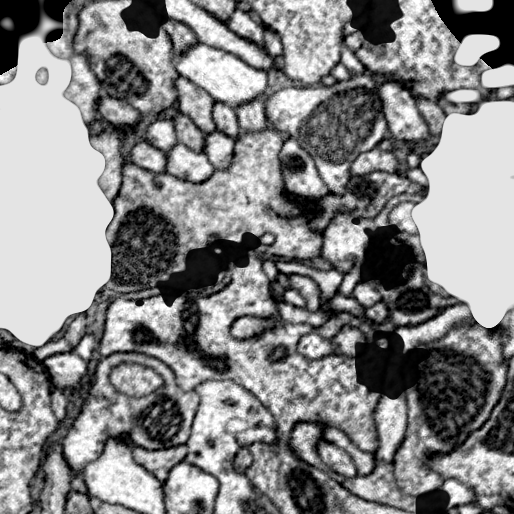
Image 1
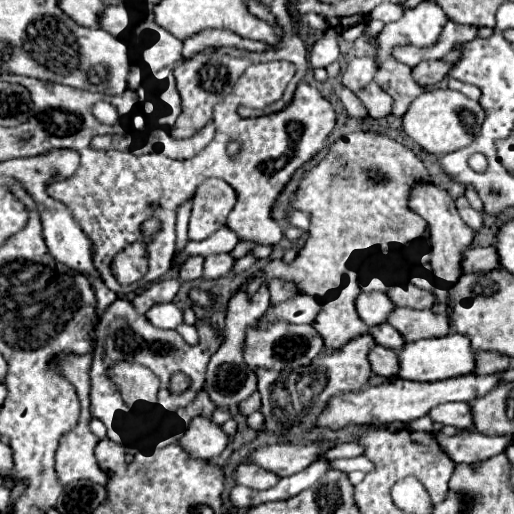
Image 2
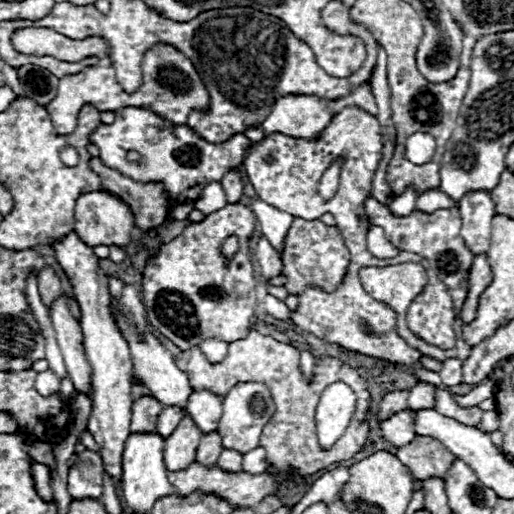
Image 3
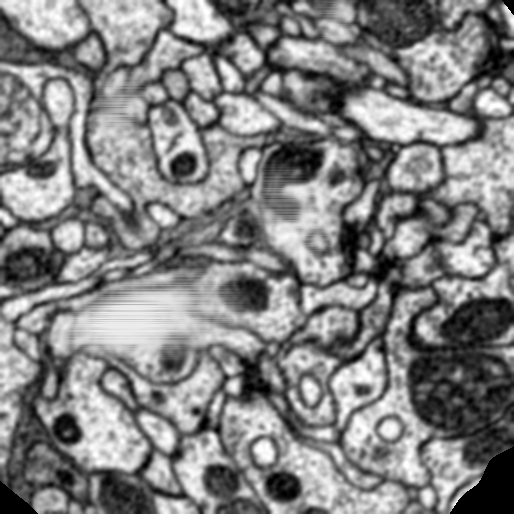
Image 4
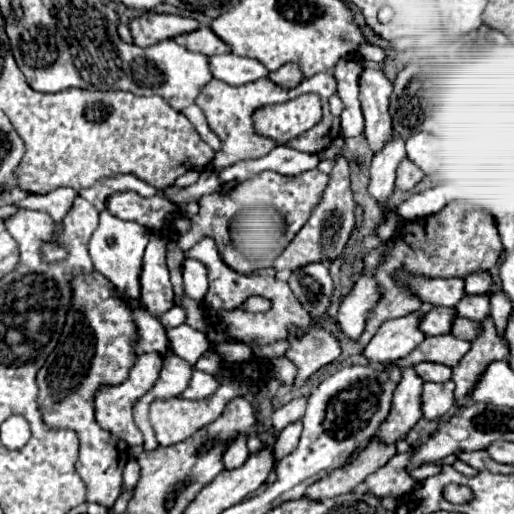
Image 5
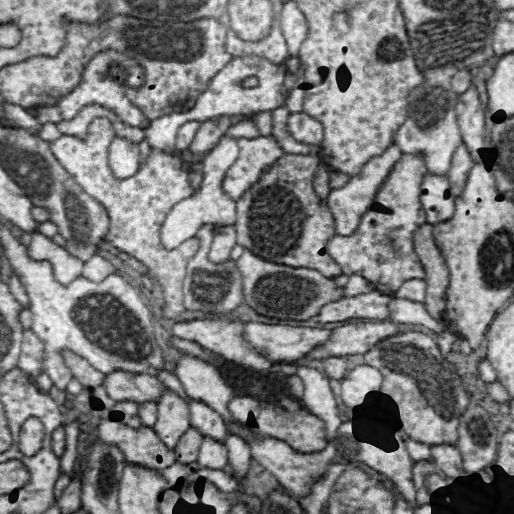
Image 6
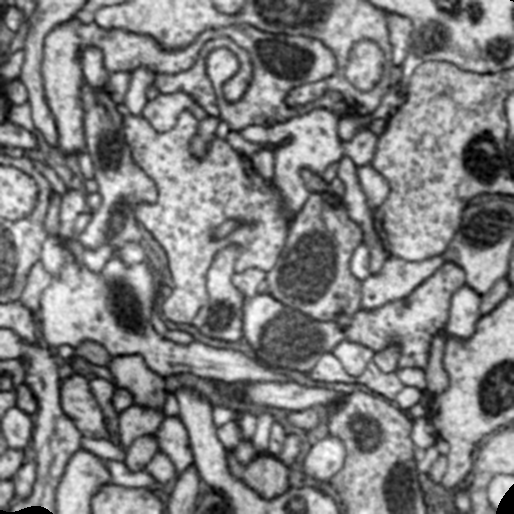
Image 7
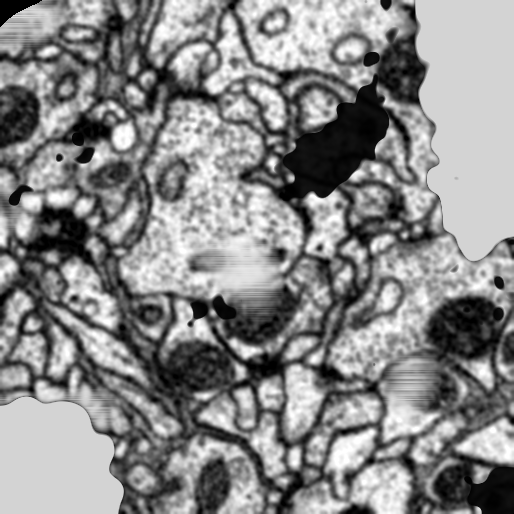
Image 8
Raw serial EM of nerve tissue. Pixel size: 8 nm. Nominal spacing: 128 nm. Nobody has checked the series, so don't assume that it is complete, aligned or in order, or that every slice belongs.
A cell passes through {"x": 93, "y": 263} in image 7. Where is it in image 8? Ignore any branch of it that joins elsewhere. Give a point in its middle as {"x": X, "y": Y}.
{"x": 84, "y": 206}

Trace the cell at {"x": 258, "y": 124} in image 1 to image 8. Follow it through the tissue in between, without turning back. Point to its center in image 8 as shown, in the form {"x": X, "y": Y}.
{"x": 17, "y": 303}

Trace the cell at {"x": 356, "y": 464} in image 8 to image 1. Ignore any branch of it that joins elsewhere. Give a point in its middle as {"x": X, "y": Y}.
{"x": 189, "y": 492}

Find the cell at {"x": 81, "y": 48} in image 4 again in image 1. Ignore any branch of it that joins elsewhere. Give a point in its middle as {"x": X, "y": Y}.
{"x": 117, "y": 113}

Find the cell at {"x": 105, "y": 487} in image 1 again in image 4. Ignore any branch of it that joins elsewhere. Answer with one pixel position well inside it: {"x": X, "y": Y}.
{"x": 96, "y": 430}

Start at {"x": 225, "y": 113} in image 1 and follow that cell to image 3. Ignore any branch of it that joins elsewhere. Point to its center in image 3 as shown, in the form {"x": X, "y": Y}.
{"x": 169, "y": 417}

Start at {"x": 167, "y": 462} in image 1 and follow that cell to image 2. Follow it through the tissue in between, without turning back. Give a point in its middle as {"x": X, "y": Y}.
{"x": 205, "y": 40}

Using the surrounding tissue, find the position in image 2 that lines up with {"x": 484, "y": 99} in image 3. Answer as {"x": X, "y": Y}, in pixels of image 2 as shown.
{"x": 51, "y": 57}

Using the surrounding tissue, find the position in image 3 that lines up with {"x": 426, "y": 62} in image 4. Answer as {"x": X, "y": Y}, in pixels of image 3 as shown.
{"x": 20, "y": 293}

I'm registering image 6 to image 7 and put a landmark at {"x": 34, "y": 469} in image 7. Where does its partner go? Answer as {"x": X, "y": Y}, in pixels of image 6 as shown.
{"x": 89, "y": 513}

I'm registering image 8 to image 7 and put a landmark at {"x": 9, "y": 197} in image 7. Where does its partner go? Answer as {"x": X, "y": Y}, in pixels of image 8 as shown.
{"x": 58, "y": 89}

